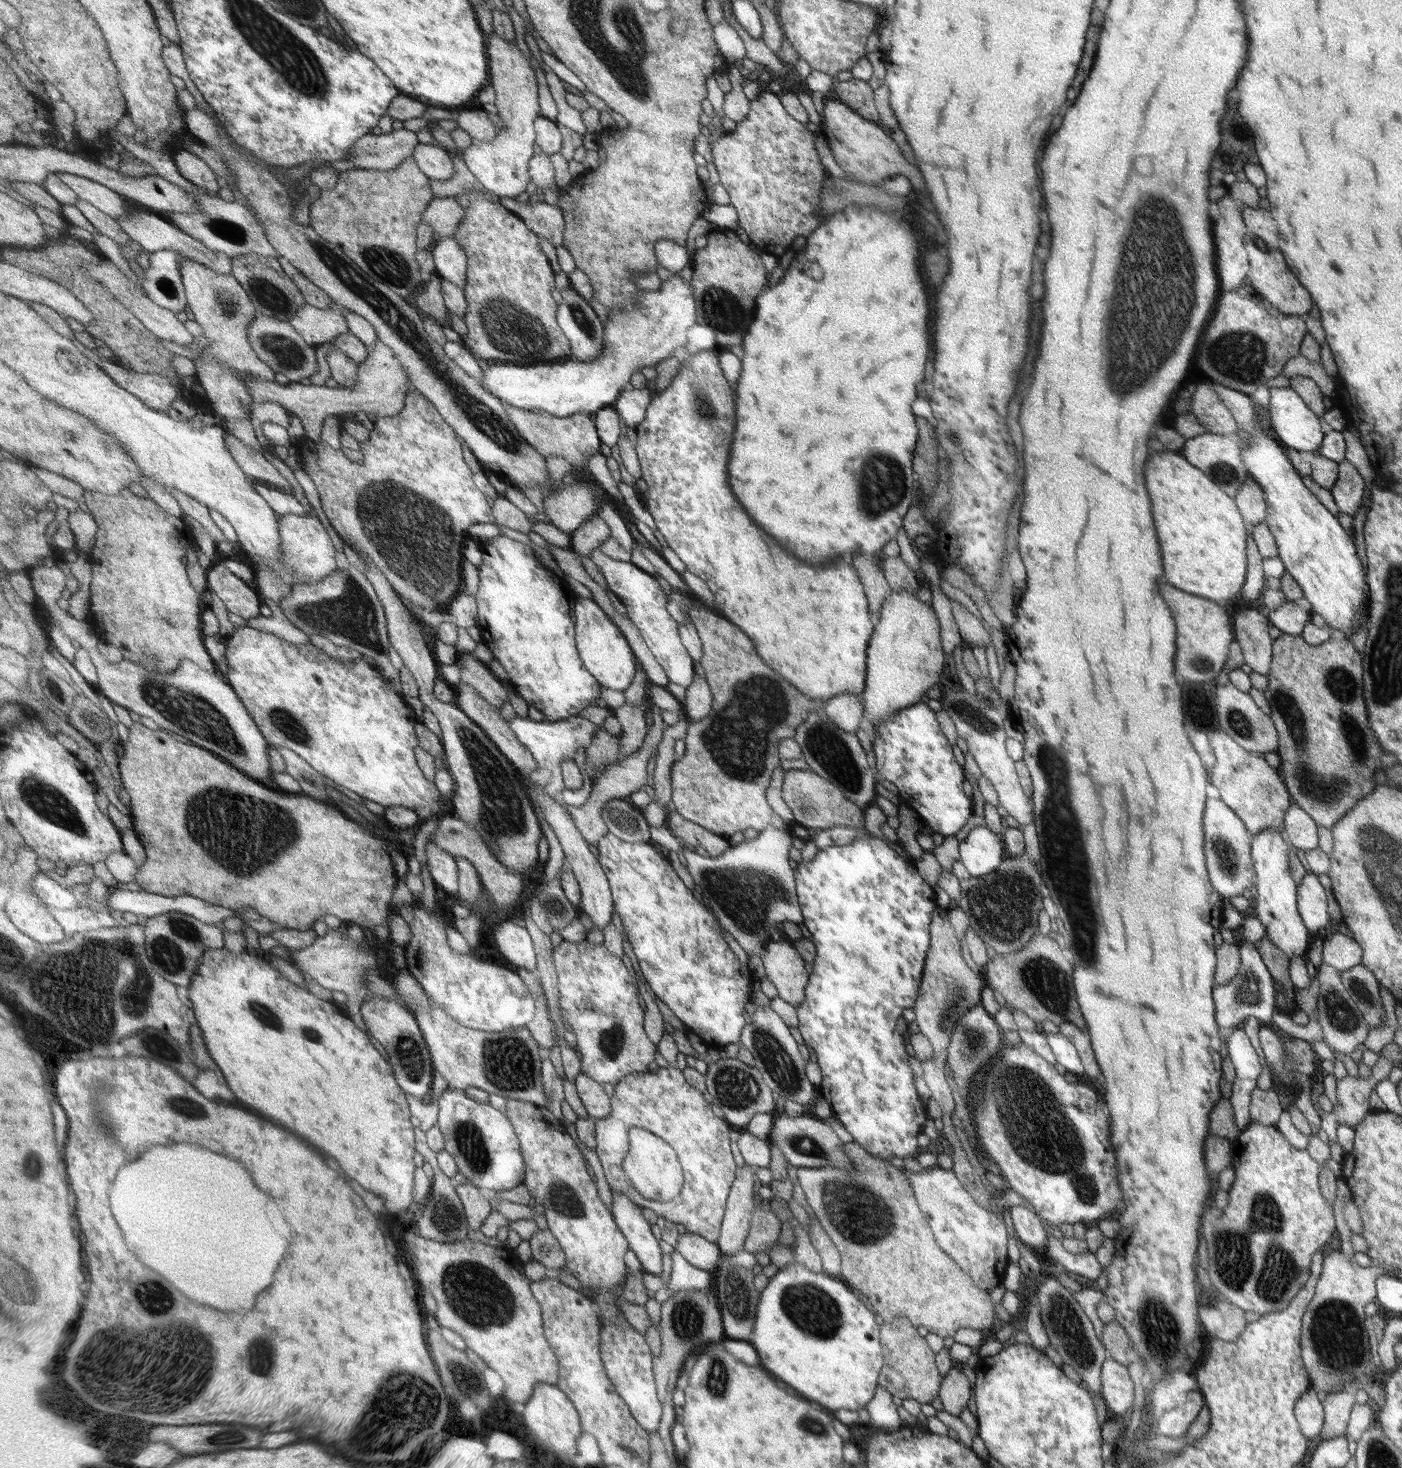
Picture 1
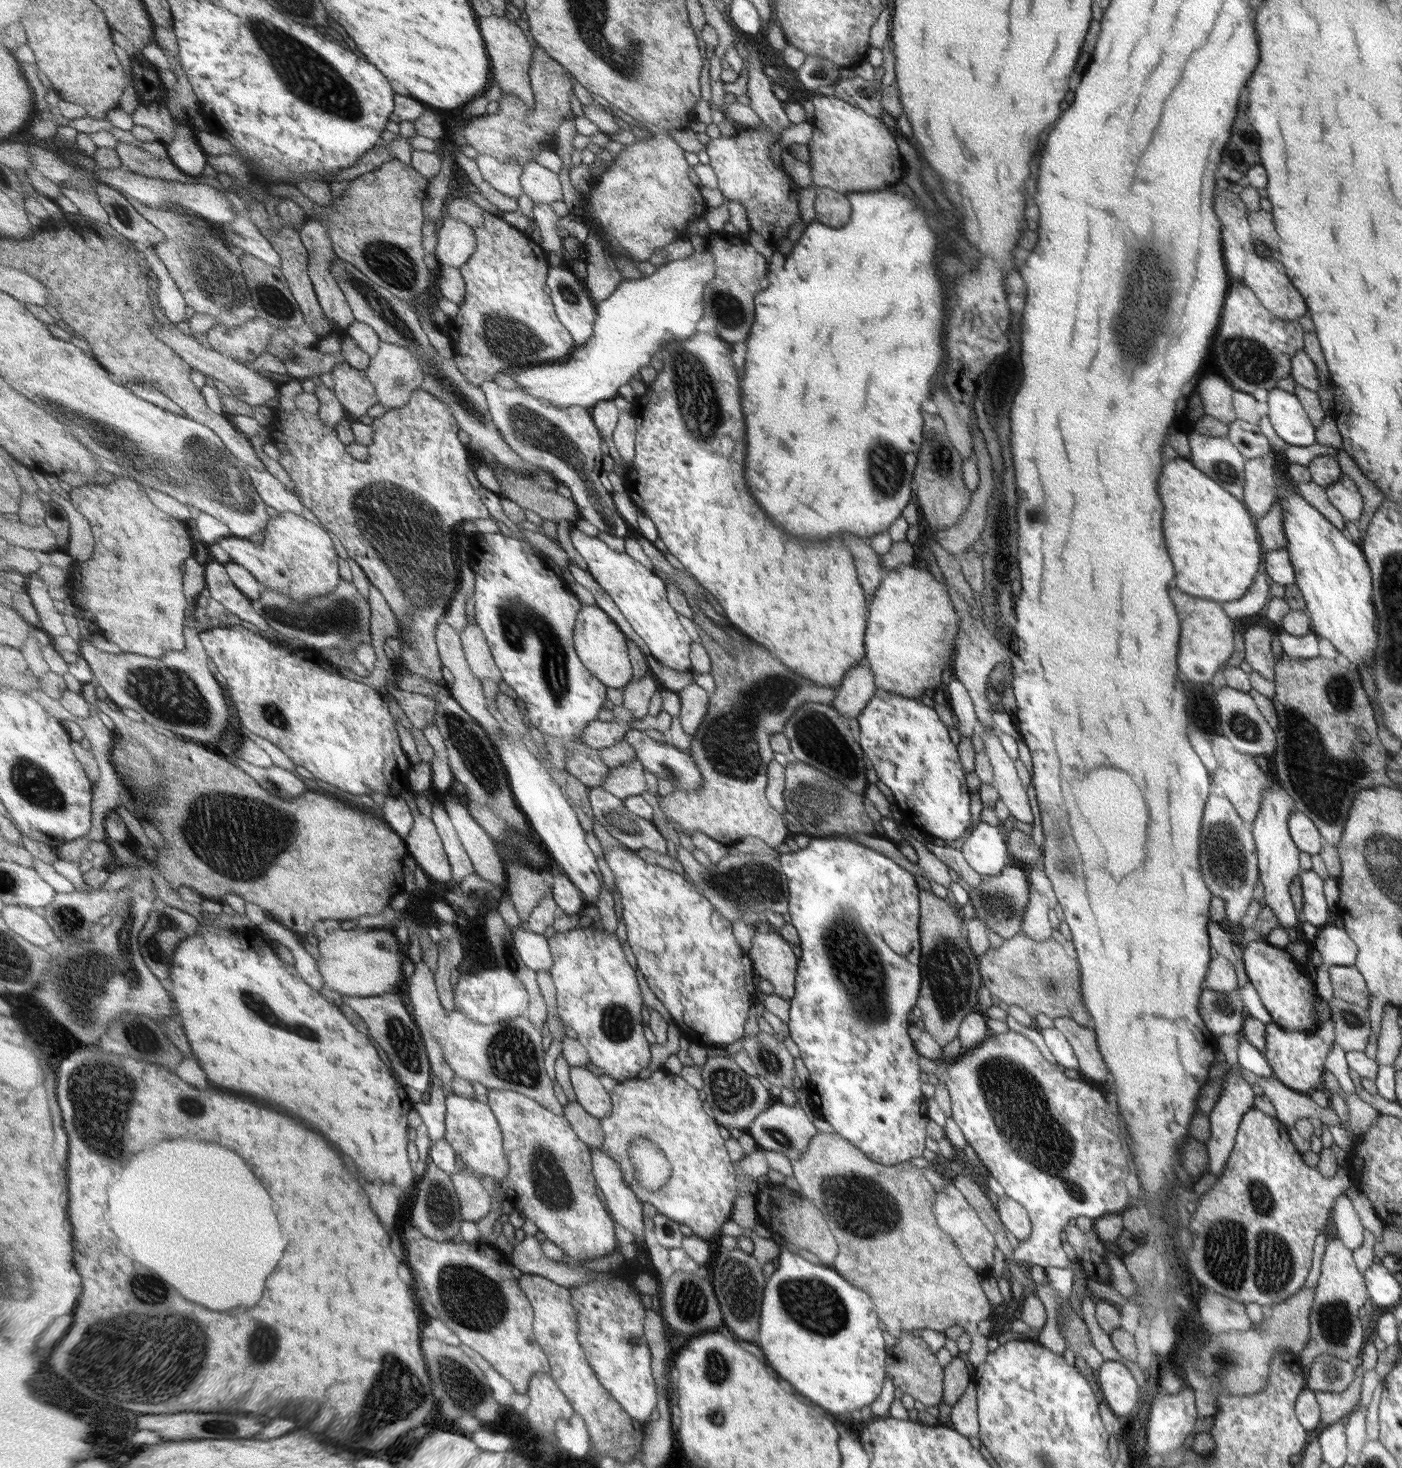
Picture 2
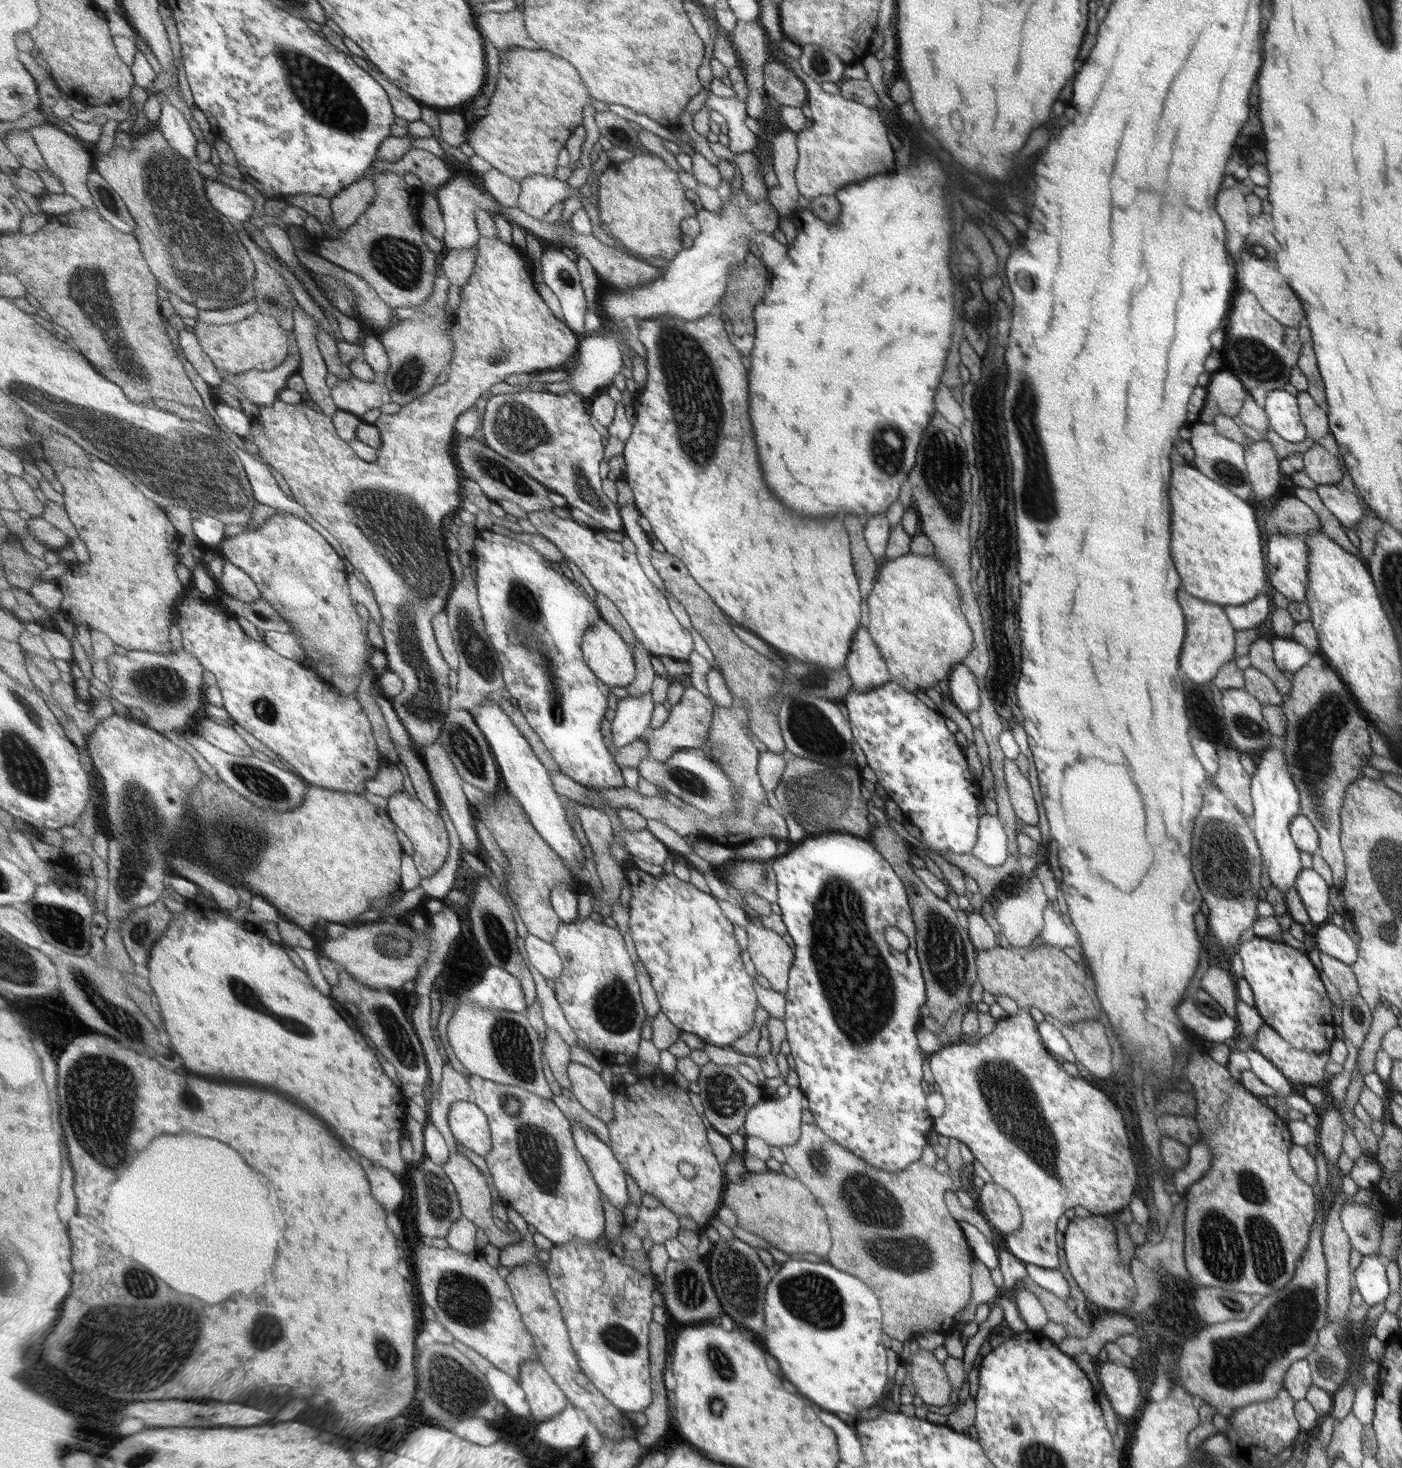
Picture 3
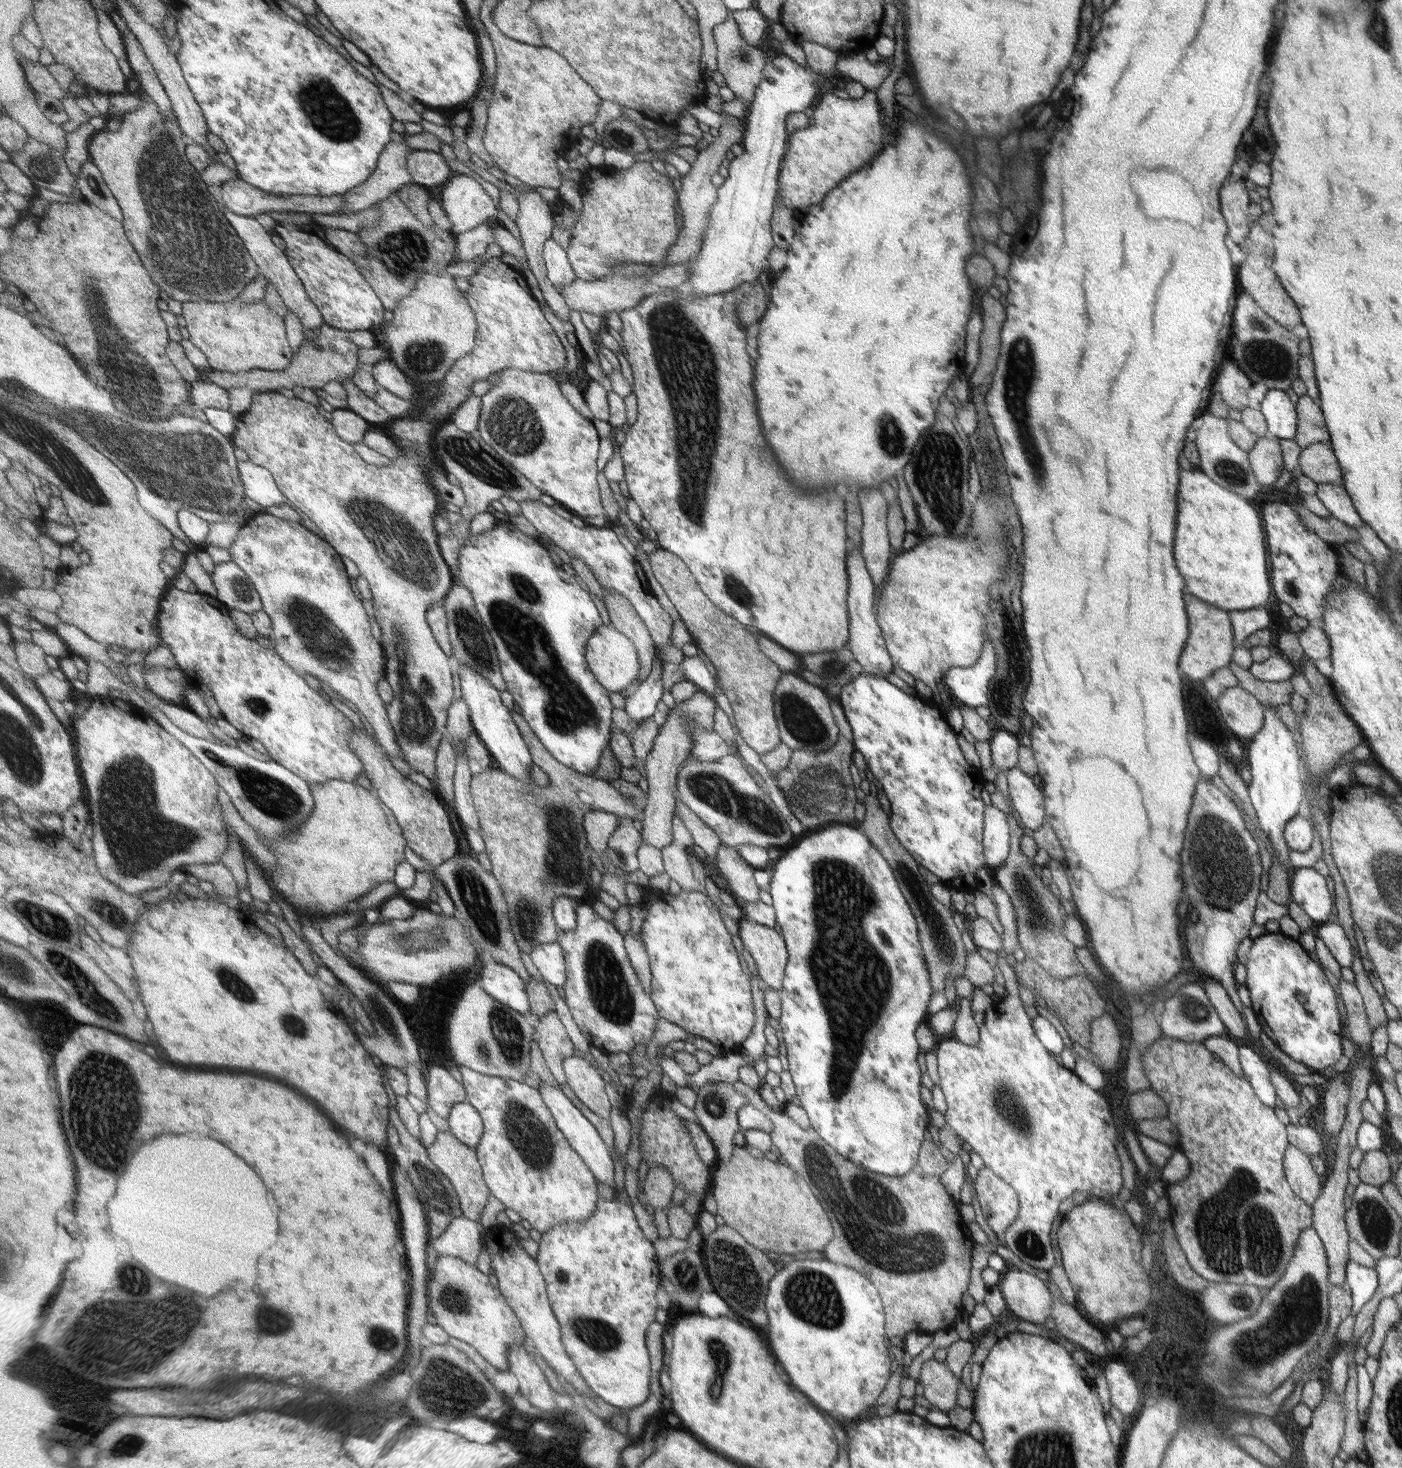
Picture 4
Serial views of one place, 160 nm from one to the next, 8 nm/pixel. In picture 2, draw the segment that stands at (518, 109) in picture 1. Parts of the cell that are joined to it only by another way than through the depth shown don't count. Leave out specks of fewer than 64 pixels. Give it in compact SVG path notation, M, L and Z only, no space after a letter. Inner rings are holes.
M491 14L481 18L483 38L486 39L486 47L491 55L493 66L493 78L500 82L503 92L519 95L531 108L535 106L535 95L532 89L530 68L534 57L534 48L529 44L529 38L525 32L506 17ZM480 154L475 161L484 180L500 193L514 199L524 193L522 187L524 167L518 162L503 164L491 155L483 154Z

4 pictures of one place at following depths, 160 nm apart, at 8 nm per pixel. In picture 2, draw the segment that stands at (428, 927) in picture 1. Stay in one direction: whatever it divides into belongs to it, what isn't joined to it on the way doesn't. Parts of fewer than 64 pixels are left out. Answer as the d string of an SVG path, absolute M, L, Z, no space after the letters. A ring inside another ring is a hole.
M505 967L460 977L453 994L457 1010L463 1011L477 1022L487 1024L523 1017L530 1008L530 994L526 984L511 969Z

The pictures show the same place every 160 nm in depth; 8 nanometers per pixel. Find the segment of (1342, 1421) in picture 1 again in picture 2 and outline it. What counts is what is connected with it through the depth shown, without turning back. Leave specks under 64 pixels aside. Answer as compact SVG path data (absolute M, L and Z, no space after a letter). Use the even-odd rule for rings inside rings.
M1355 1372L1355 1384L1340 1393L1312 1391L1319 1406L1321 1424L1331 1424L1337 1418L1347 1416L1351 1408L1355 1408L1359 1398L1359 1374Z

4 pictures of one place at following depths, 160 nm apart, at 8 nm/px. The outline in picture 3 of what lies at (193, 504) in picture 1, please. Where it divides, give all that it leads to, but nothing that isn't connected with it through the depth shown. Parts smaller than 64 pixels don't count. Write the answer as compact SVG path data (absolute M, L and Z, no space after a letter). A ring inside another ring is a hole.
M278 513L255 530L246 530L240 535L226 538L218 550L227 561L235 563L235 566L246 571L254 579L262 598L292 626L293 636L300 642L305 656L322 664L320 655L325 654L330 668L347 678L363 674L365 670L362 664L370 658L367 623L351 598L347 566L343 562L343 556L318 530L315 530L315 527L303 518L299 519L299 516Z

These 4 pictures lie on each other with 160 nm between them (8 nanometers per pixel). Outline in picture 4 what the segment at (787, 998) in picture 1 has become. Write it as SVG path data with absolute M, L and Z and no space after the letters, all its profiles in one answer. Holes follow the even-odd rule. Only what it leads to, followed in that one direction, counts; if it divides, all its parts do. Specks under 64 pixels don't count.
M743 918L737 923L739 937L755 960L759 978L767 987L778 991L782 987L788 957L785 940L771 928L750 919Z

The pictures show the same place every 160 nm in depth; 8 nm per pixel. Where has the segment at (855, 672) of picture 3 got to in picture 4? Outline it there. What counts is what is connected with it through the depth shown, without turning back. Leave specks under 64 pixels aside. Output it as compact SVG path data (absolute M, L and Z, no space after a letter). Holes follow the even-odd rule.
M861 546L847 552L847 578L851 578L849 597L847 598L847 610L849 611L849 637L846 645L852 650L856 661L864 668L863 673L868 675L885 676L892 668L892 659L888 655L886 643L882 637L882 631L876 620L876 596L877 590L870 579L870 573L866 569L866 562L862 554Z

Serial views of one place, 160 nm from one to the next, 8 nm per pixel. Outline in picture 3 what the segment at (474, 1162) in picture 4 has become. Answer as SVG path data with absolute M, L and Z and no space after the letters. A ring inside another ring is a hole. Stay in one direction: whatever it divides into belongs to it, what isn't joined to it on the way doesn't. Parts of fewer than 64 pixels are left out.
M457 1151L450 1154L447 1164L442 1167L458 1190L464 1217L474 1222L481 1230L484 1230L489 1237L490 1244L493 1246L498 1249L512 1248L518 1240L509 1231L508 1233L501 1231L501 1228L497 1228L495 1222L493 1222L493 1192L491 1192L485 1176L483 1176L483 1172L471 1160L461 1156Z

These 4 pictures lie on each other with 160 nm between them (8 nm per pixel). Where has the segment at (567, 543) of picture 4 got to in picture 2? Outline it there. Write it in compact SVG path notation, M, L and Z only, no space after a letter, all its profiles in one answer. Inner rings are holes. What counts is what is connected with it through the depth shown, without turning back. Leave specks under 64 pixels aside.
M571 525L570 540L580 556L586 561L588 572L611 597L624 618L644 640L652 656L660 663L677 672L692 672L692 645L689 632L683 628L677 612L667 600L667 586L657 577L653 569L645 568L629 556L612 548L598 536L585 534L579 527Z

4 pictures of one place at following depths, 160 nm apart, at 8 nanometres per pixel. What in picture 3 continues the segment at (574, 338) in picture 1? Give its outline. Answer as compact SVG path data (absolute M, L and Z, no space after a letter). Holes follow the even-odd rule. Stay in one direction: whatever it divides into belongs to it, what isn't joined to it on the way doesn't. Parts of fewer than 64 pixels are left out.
M549 244L543 249L541 263L544 282L562 302L565 324L575 334L586 335L587 298L577 261L565 256L560 246Z

